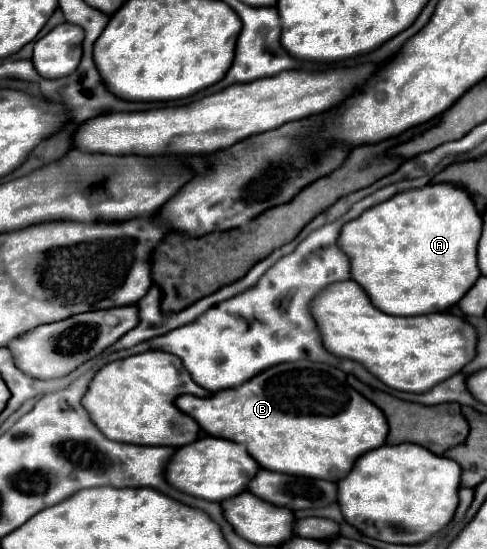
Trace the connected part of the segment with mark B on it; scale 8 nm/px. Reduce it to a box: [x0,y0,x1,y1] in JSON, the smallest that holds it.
[175,363,389,483]

